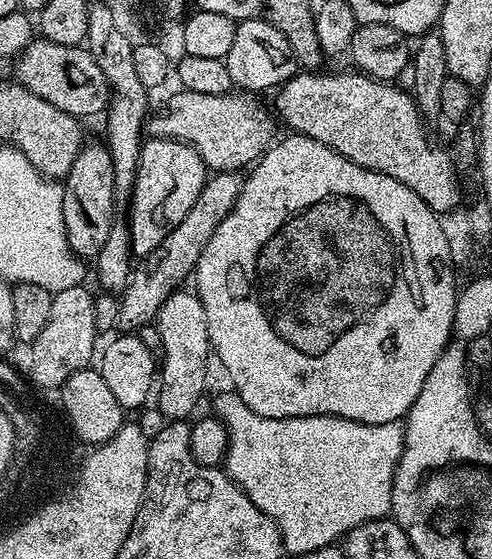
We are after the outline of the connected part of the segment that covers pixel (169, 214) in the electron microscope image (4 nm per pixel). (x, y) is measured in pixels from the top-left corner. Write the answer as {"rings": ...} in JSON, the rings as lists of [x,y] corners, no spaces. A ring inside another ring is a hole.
{"rings":[[[144,138],[129,212],[132,256],[153,253],[153,249],[157,249],[157,245],[161,245],[161,241],[181,225],[185,213],[193,209],[193,201],[197,201],[197,193],[201,193],[208,178],[209,168],[197,149],[176,139]]]}

